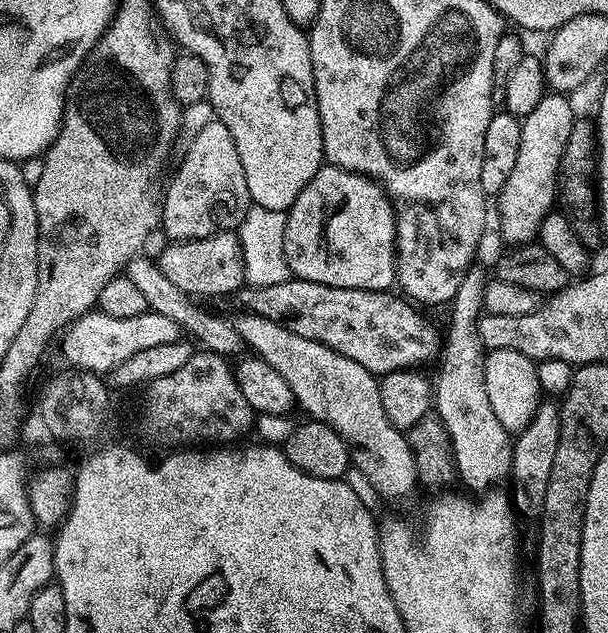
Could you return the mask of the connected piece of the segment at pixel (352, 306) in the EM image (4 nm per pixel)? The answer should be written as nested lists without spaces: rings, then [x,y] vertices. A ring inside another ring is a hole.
[[[296,277],[276,285],[261,287],[246,285],[233,297],[233,301],[243,307],[241,309],[244,312],[267,317],[268,320],[275,321],[277,324],[283,324],[299,337],[319,341],[379,377],[390,375],[392,371],[420,368],[422,366],[420,363],[427,362],[432,355],[434,358],[439,351],[439,335],[437,339],[436,331],[427,325],[415,311],[417,309],[404,298],[401,299],[396,299],[389,291],[339,289]]]

